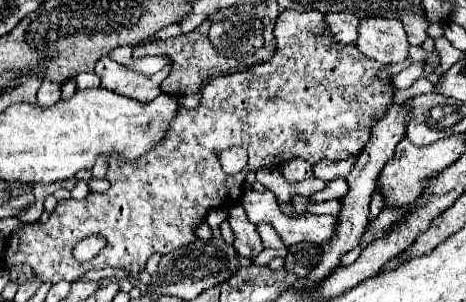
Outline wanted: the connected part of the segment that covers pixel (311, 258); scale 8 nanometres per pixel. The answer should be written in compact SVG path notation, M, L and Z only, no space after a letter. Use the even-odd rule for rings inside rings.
M303 243L303 245L291 245L289 255L285 257L285 269L295 273L299 279L305 279L309 271L321 261L321 247Z

